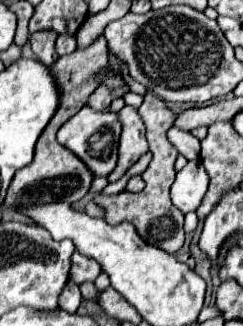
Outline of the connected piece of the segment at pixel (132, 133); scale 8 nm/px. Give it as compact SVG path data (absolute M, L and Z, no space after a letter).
M124 107L118 113L122 121L122 135L120 135L120 147L118 147L118 165L116 169L108 175L108 181L118 181L128 167L132 167L146 151L148 151L148 141L144 137L144 123L138 117L138 111L134 107Z

